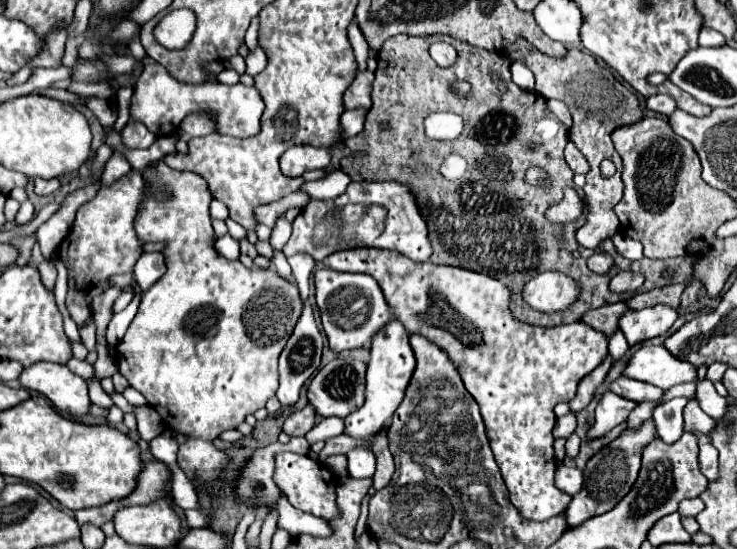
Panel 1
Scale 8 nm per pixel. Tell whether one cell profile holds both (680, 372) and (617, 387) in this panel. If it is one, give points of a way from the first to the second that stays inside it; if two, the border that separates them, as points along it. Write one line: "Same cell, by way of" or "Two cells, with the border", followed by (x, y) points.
Two cells, with the border (622, 376), (642, 381), (643, 383), (650, 383), (664, 390)

